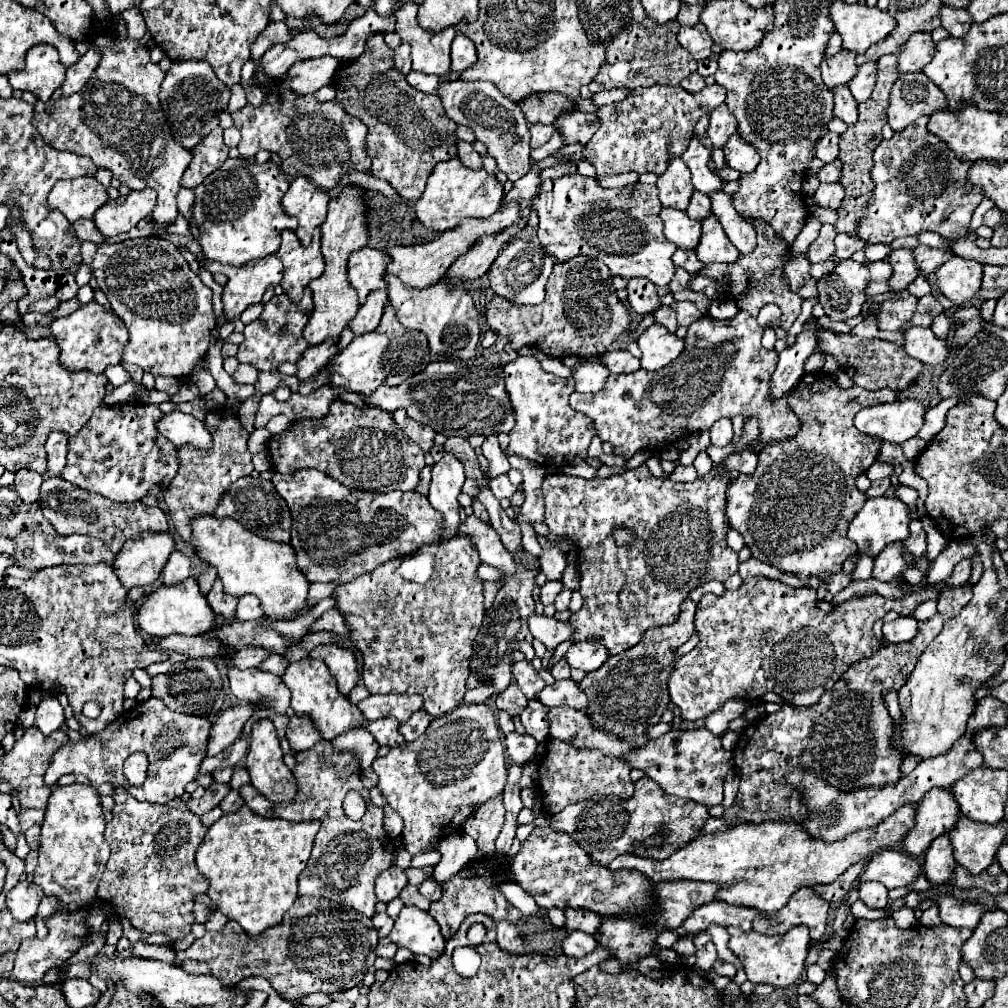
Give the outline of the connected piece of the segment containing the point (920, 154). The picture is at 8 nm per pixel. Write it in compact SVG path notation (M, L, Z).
M928 117L916 119L902 133L894 133L890 141L882 141L874 151L872 197L868 213L858 223L858 235L866 243L890 245L896 237L934 231L946 239L960 239L968 233L974 209L984 197L978 185L970 185L970 163L956 159L936 135L926 131Z

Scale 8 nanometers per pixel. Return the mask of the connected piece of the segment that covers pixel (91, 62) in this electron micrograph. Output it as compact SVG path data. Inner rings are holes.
M90 45L88 53L74 67L70 67L66 71L66 79L62 83L62 95L70 97L70 95L78 93L86 85L86 81L90 79L90 75L94 73L98 61L100 61L100 51L96 51L96 47Z

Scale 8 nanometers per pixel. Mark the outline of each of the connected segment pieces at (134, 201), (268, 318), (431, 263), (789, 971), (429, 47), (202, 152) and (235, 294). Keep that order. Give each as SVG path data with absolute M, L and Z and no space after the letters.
M130 191L126 197L108 201L104 207L100 207L100 211L94 215L94 225L104 237L116 237L136 227L140 219L150 217L154 205L156 191Z
M306 289L304 297L298 305L294 305L288 295L274 295L266 305L262 315L246 325L244 329L244 341L240 343L240 351L238 351L238 361L240 363L250 363L254 365L258 371L276 371L280 363L288 361L288 363L296 363L300 359L300 355L306 351L308 341L302 337L302 331L310 319L314 305L312 305L312 291Z
M510 203L506 209L496 211L492 217L486 219L464 219L464 223L456 229L456 231L446 231L444 235L440 235L438 239L434 239L432 243L426 245L412 245L412 247L390 247L388 255L392 257L390 265L388 265L388 273L394 273L404 285L408 287L428 287L432 283L436 283L448 269L450 265L464 255L464 251L468 251L468 247L472 247L472 243L492 231L492 233L500 233L504 227L508 227L508 223L514 223L520 217L520 207L516 207L516 203Z
M728 927L728 933L730 933L728 949L742 963L742 969L744 969L748 981L768 983L772 987L784 989L802 977L802 973L806 969L804 959L808 955L808 947L810 947L810 937L808 937L806 927L794 927L792 931L788 931L788 935L782 935L782 937L768 937L768 935L760 935L756 931L740 931L738 927Z
M404 3L404 7L396 11L396 33L412 47L412 69L426 75L436 75L442 83L452 71L450 45L456 31L448 27L448 31L440 31L440 35L428 35L428 31L418 25L416 11L416 3Z
M218 126L200 145L194 147L192 163L188 165L182 177L182 187L196 189L212 171L222 166L226 157L228 157L228 147L223 140L223 129Z
M155 226L151 232L151 236L159 236L165 240L171 241L176 246L183 246L191 253L197 256L200 265L206 269L206 271L222 271L226 273L228 277L228 283L224 287L224 293L222 293L222 303L224 303L224 315L228 321L240 317L250 305L258 305L262 303L262 295L266 291L268 285L278 285L280 279L282 279L282 263L276 255L270 255L268 259L260 259L260 263L250 263L248 267L228 267L228 265L220 265L216 261L208 261L204 257L204 253L197 239L188 238L178 235L169 235L166 229L161 229L160 226Z

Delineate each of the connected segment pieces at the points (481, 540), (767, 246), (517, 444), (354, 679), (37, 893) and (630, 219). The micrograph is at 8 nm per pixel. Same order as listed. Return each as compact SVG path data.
M468 515L466 521L458 525L456 535L470 535L470 541L480 553L482 563L502 569L506 577L510 577L512 571L516 571L512 555L506 551L506 547L500 541L500 535L496 535L496 529L492 529L490 523L480 521L476 515Z
M752 219L752 223L756 223L756 231L760 231L760 239L758 239L758 247L748 253L748 255L740 255L740 259L732 265L706 265L704 271L700 275L706 277L714 277L714 279L722 279L724 275L730 275L732 285L726 287L726 295L730 295L738 309L748 311L752 317L758 317L758 311L766 305L766 303L776 303L782 311L782 329L790 329L792 323L798 319L800 309L802 309L802 297L792 293L790 287L784 281L784 255L786 255L786 247L784 243L776 241L776 235L772 235L772 231L768 231L768 223L760 223L760 219Z
M532 355L518 357L516 361L508 363L504 367L506 375L506 391L510 395L516 427L510 433L510 445L506 449L506 455L514 453L518 457L536 461L538 465L554 463L562 465L566 461L572 461L574 457L586 459L588 445L596 433L594 421L584 415L576 413L568 405L568 397L574 393L574 379L572 377L556 377L552 373L546 373L540 367L540 361Z
M318 645L310 651L308 657L322 659L326 663L326 667L330 669L332 677L336 679L338 691L342 691L342 695L348 695L350 689L358 683L356 657L350 649L336 647L336 645Z
M18 881L18 885L8 891L6 905L16 921L32 921L38 915L38 905L44 897L44 891L28 881Z
M566 175L560 179L548 179L542 183L540 197L534 201L536 213L540 217L538 225L538 239L540 245L554 255L560 263L570 261L578 255L584 255L588 259L596 259L606 263L612 275L632 279L632 277L644 277L652 281L656 287L666 287L674 277L674 265L672 255L676 251L674 243L668 243L668 239L662 233L662 219L660 209L662 203L658 199L656 185L642 185L634 183L622 189L604 189L598 185L596 179L584 179L578 175Z

